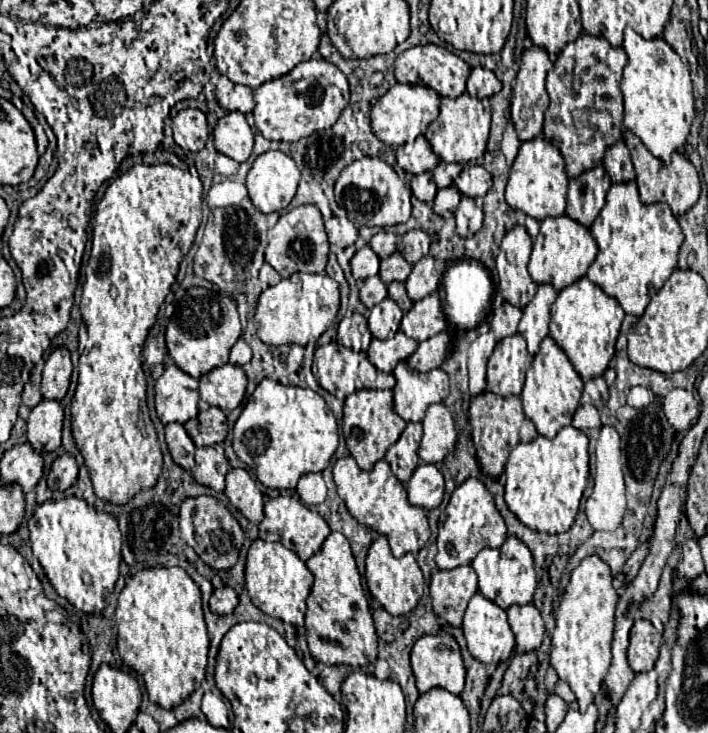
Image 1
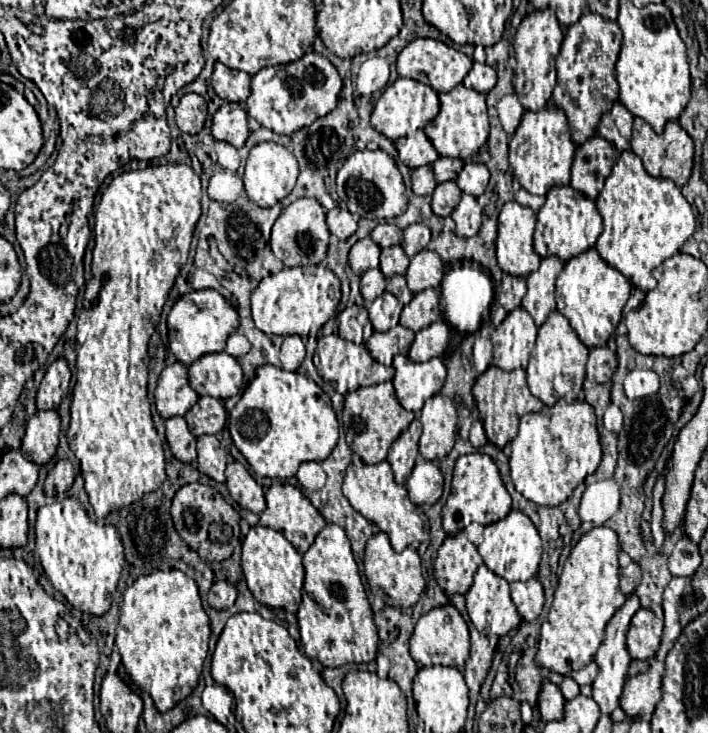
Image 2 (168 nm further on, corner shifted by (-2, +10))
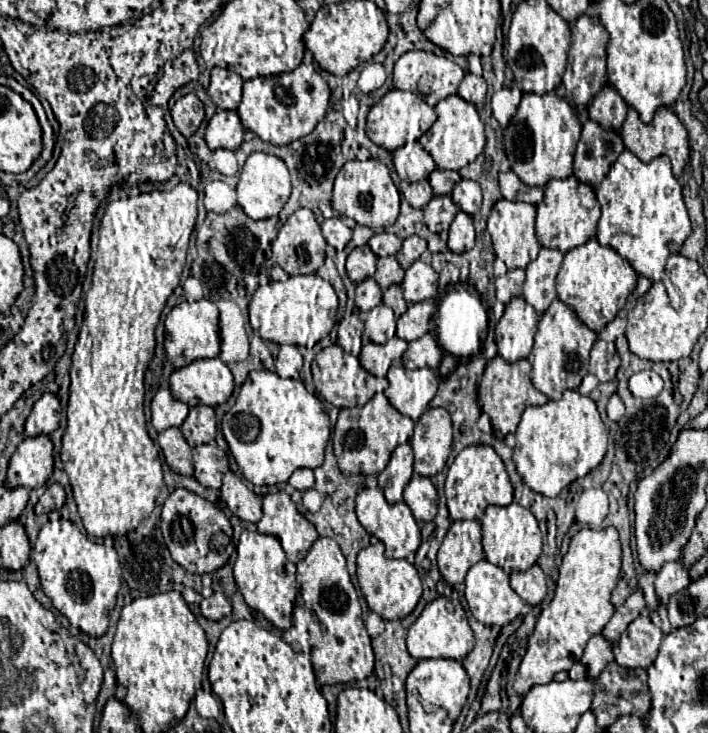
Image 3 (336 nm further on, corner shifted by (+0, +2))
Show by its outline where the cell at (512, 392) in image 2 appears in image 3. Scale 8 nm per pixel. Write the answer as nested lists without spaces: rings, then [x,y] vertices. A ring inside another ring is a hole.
[[[496,356],[494,360],[490,360],[486,365],[486,372],[482,376],[480,390],[478,390],[482,412],[488,414],[490,422],[492,422],[492,428],[498,430],[498,432],[502,432],[504,436],[516,432],[516,426],[520,422],[520,416],[522,416],[524,408],[528,408],[528,406],[540,406],[540,404],[548,402],[546,396],[540,394],[532,386],[528,374],[530,374],[528,360],[520,360],[520,362],[508,364],[500,356]]]

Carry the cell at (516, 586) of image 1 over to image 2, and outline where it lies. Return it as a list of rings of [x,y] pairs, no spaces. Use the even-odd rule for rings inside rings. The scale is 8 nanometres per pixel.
[[[510,510],[506,518],[484,526],[484,540],[478,546],[478,552],[484,558],[484,564],[492,572],[498,572],[498,576],[506,578],[508,582],[528,580],[530,576],[534,576],[538,572],[540,554],[542,554],[542,540],[538,536],[536,526],[532,524],[532,520],[524,512]]]

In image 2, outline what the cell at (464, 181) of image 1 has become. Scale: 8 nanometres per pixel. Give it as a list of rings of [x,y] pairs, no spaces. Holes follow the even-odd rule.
[[[468,162],[468,164],[464,164],[462,172],[458,174],[456,184],[464,194],[470,194],[470,196],[478,198],[488,186],[488,178],[490,178],[490,172],[484,164]]]

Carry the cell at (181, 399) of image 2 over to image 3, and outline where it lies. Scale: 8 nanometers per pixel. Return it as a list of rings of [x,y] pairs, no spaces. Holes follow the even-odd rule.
[[[160,388],[152,398],[152,424],[158,432],[182,426],[184,418],[188,416],[188,404],[176,400],[170,392],[170,388]]]

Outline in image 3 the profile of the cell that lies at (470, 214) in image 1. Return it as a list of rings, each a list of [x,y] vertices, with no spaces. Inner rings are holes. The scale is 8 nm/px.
[[[458,212],[454,222],[450,224],[450,238],[448,238],[448,248],[452,252],[466,252],[474,248],[474,224],[472,216],[466,212]]]

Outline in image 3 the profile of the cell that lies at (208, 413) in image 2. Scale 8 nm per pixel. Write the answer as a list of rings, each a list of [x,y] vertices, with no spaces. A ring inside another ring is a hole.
[[[192,406],[188,418],[180,426],[182,436],[190,446],[208,444],[216,438],[216,412],[212,406]]]

